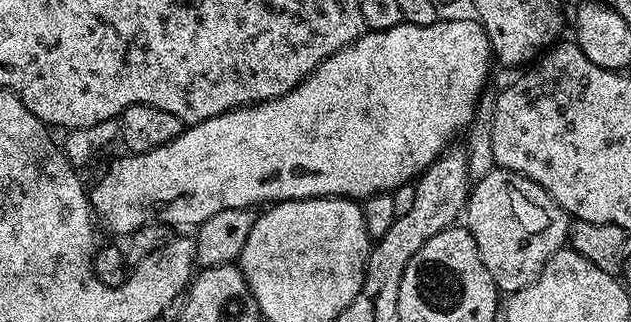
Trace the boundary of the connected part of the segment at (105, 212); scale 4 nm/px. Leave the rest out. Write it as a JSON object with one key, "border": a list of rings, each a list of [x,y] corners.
{"border":[[[438,19],[430,27],[418,27],[401,23],[389,29],[365,31],[360,38],[351,41],[342,51],[330,55],[302,83],[298,83],[286,95],[275,97],[269,101],[259,101],[256,105],[241,105],[222,115],[214,115],[214,119],[206,119],[197,125],[190,125],[183,133],[162,147],[154,147],[154,151],[145,153],[128,153],[117,161],[112,161],[104,169],[104,174],[90,185],[90,204],[95,220],[100,221],[112,233],[131,235],[134,230],[153,223],[158,225],[192,225],[199,227],[210,215],[218,215],[218,211],[227,209],[252,209],[267,206],[278,201],[301,201],[311,197],[350,197],[363,199],[373,197],[375,193],[391,193],[399,185],[409,184],[413,179],[438,160],[440,154],[453,144],[456,136],[463,134],[472,124],[473,113],[479,97],[489,84],[488,72],[494,66],[492,44],[488,41],[488,33],[479,20],[444,21]]]}

